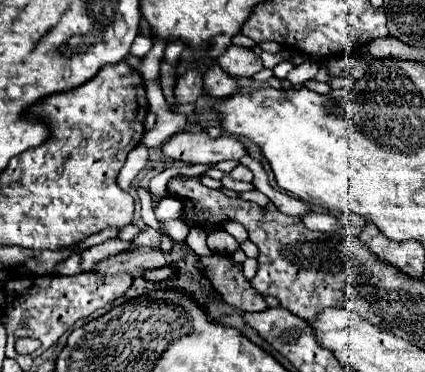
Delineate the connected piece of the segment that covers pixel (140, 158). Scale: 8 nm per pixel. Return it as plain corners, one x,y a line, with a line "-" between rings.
139,144
139,146
129,154
129,158
127,158
121,174
117,176
117,184
119,184
123,190
127,190
127,188
131,186
131,182
135,180
135,176
147,166
147,162
149,162
147,146

